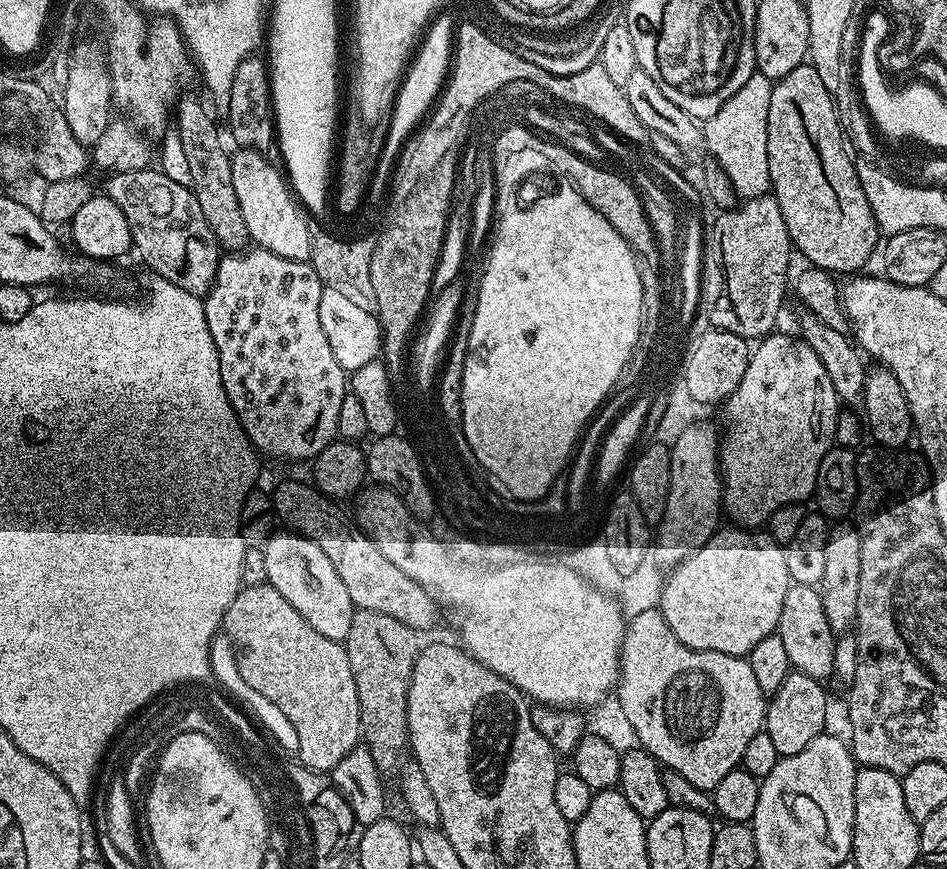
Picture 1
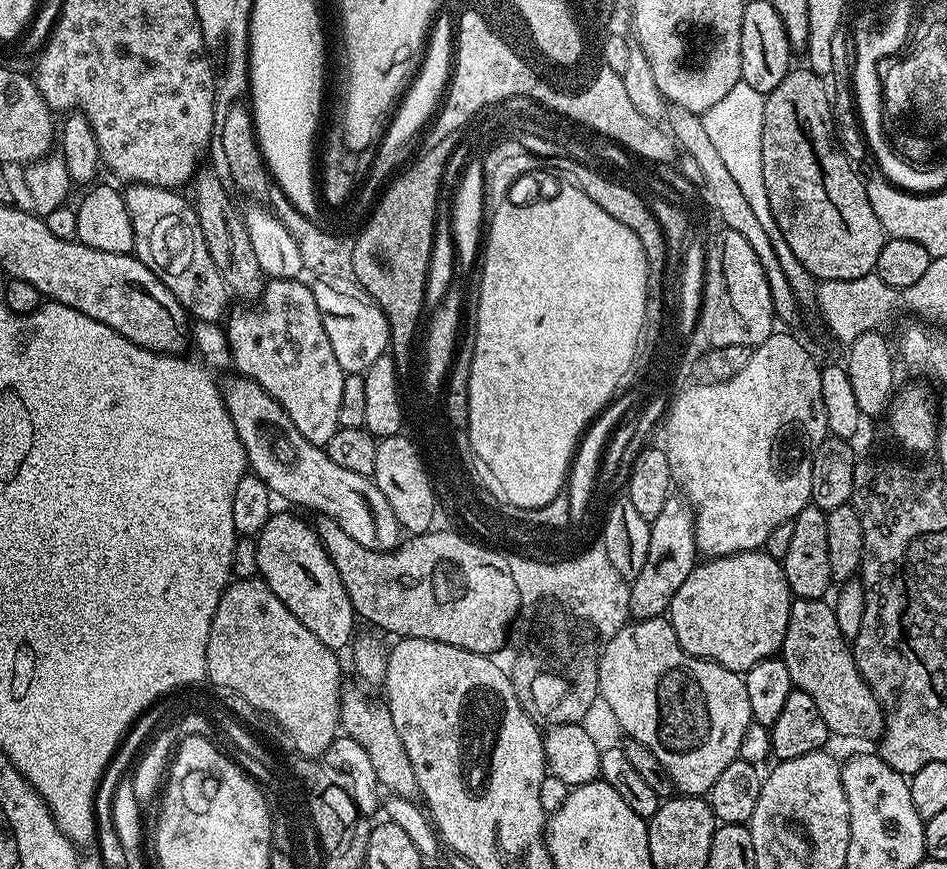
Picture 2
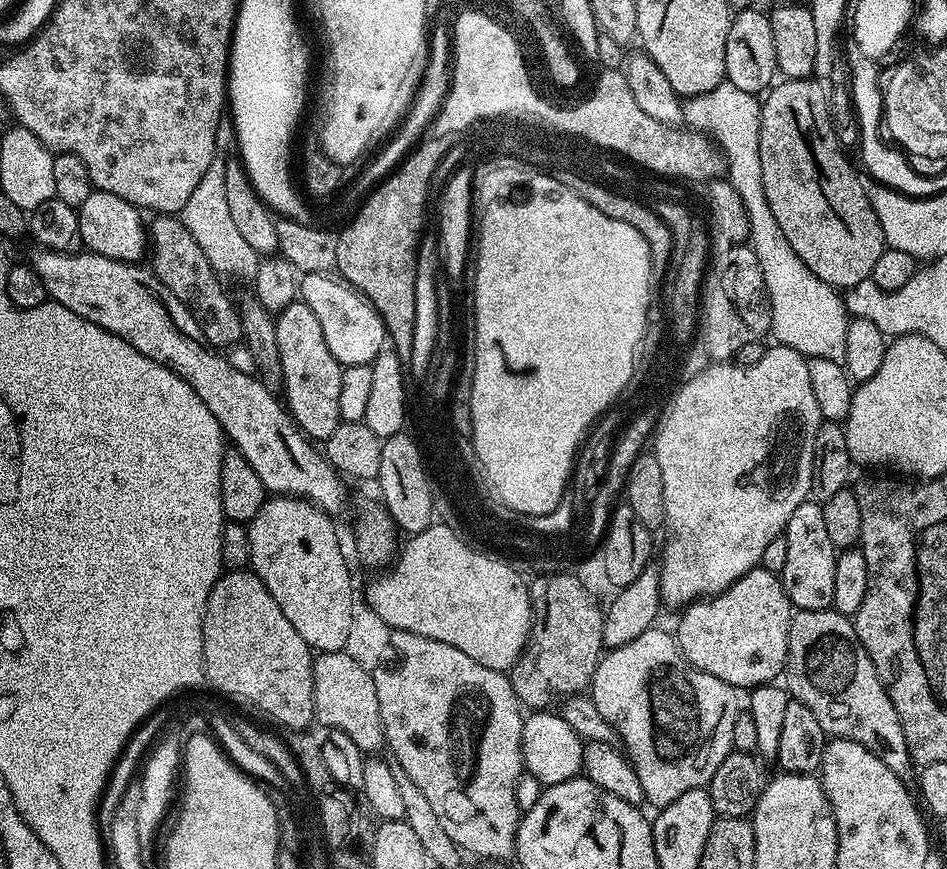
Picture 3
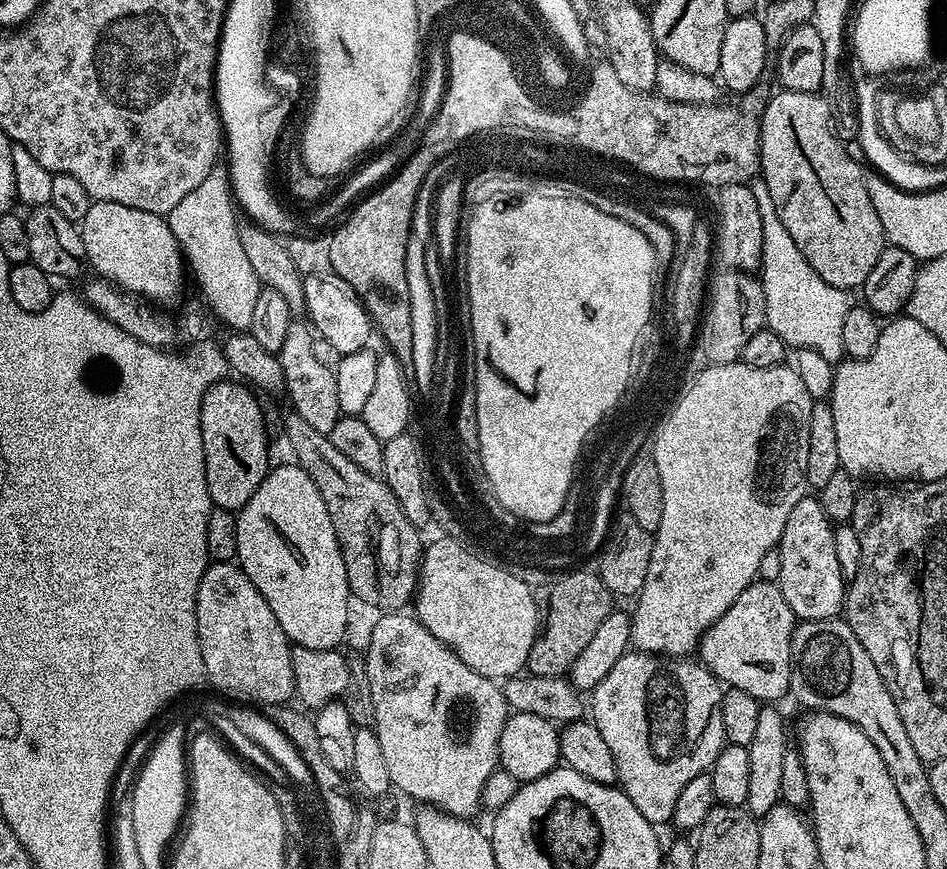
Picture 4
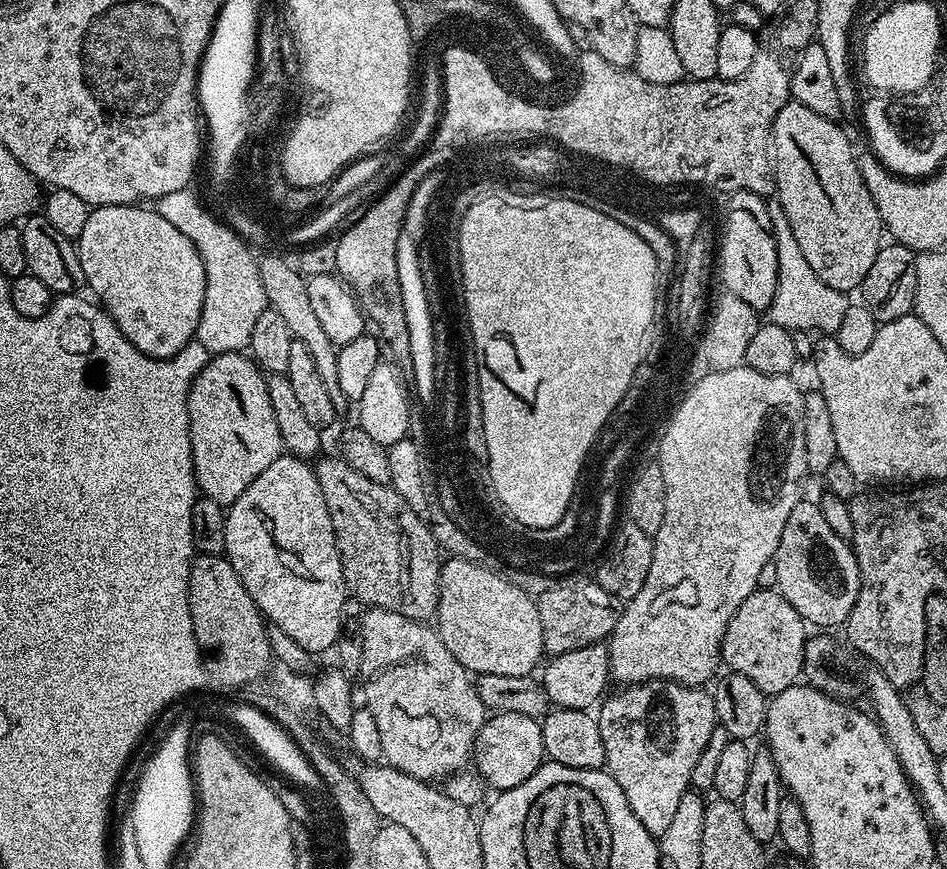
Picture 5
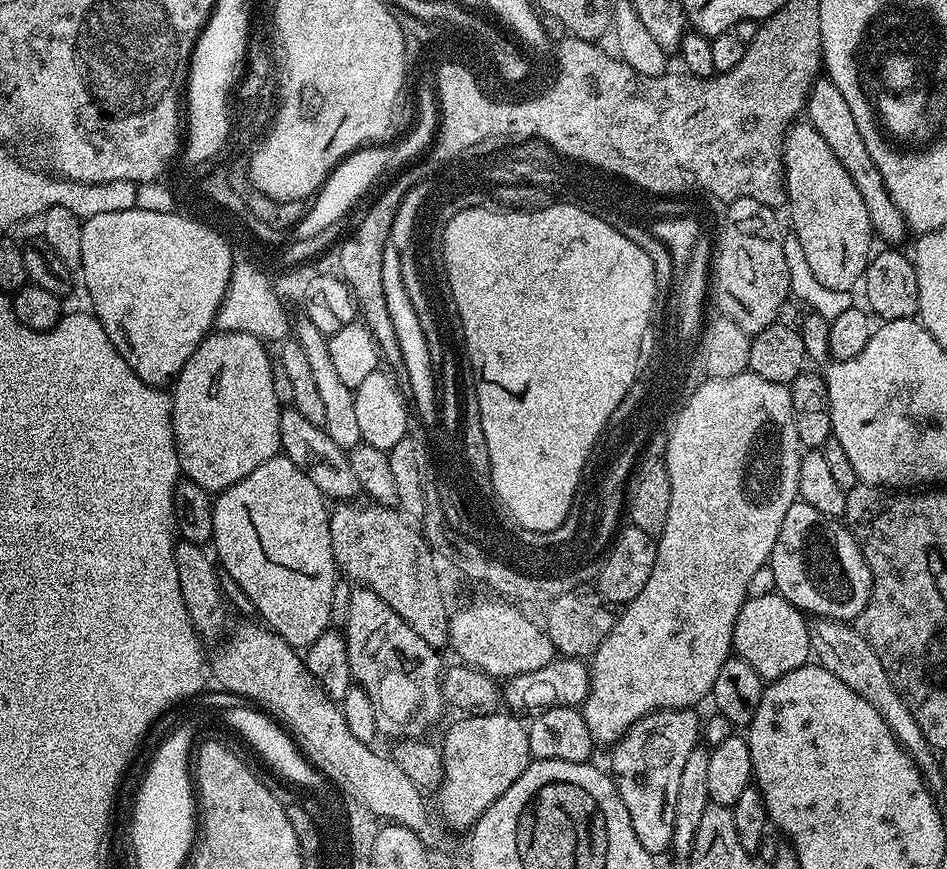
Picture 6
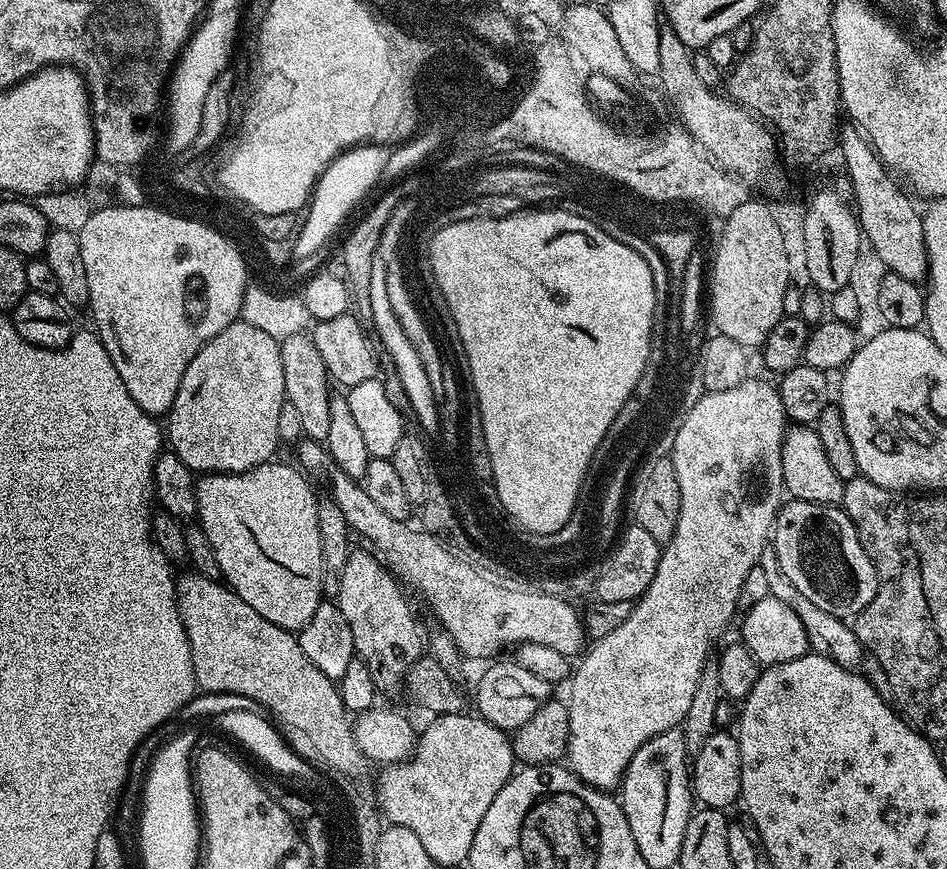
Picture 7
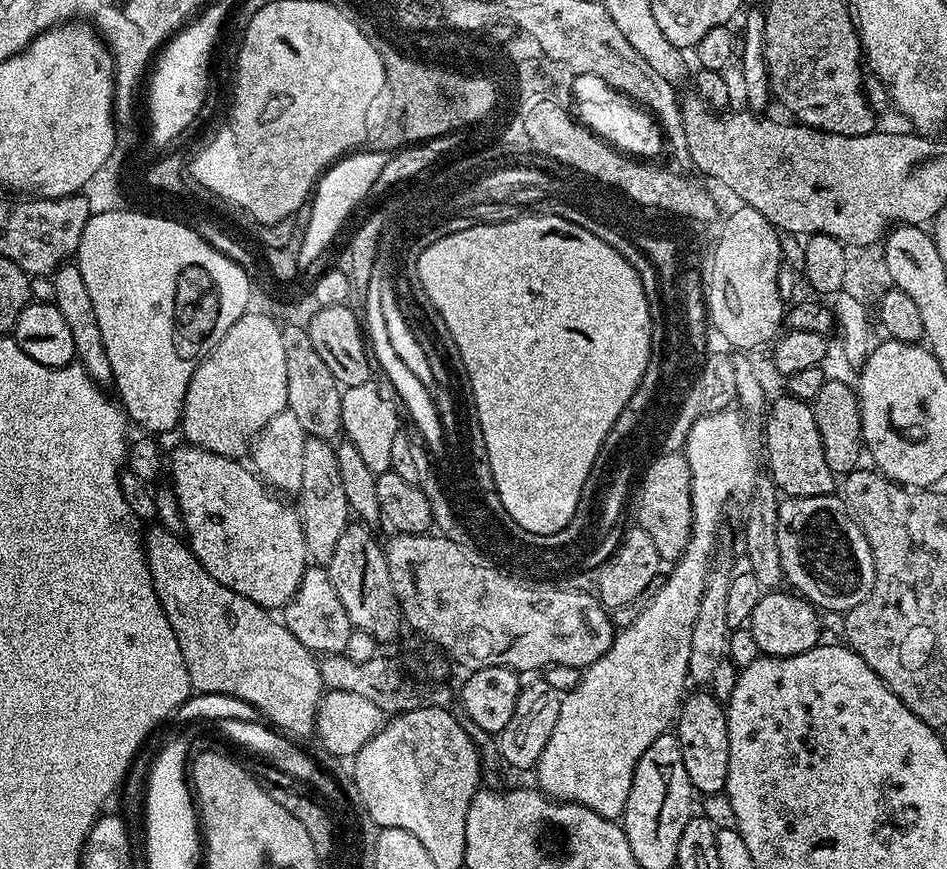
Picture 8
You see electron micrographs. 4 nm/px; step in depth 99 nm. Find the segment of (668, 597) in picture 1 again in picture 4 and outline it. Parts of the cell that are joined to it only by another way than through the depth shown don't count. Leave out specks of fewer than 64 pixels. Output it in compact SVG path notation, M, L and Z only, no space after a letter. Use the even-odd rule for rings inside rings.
M757 579L706 630L700 639L699 663L721 685L746 690L746 694L761 702L780 702L776 700L787 697L792 687L792 630L797 623L786 598L782 598L779 583Z

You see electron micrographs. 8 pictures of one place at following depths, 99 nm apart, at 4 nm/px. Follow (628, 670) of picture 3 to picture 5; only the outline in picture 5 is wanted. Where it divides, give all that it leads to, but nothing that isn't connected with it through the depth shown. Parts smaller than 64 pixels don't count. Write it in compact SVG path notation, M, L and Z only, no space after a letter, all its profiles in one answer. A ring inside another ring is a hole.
M646 680L642 684L625 687L617 696L609 695L598 708L606 771L618 786L622 786L622 794L626 794L626 802L630 802L634 818L638 818L648 833L657 838L666 834L670 827L682 794L689 791L691 772L717 725L714 702L704 691L703 687L676 684L673 680Z

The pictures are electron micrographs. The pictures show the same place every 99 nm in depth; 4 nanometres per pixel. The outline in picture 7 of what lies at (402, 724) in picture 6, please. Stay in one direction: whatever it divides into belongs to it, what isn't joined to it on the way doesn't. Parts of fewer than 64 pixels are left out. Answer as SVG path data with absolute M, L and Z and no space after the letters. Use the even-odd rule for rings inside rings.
M349 551L346 566L342 566L342 586L338 586L335 603L339 604L346 622L350 622L350 634L354 634L354 650L358 659L366 662L366 670L370 670L370 678L374 678L377 689L400 688L405 683L409 670L425 655L426 644L422 638L420 641L420 628L416 625L416 616L412 613L407 598L404 597L405 589L398 583L397 577L371 551L368 552Z

